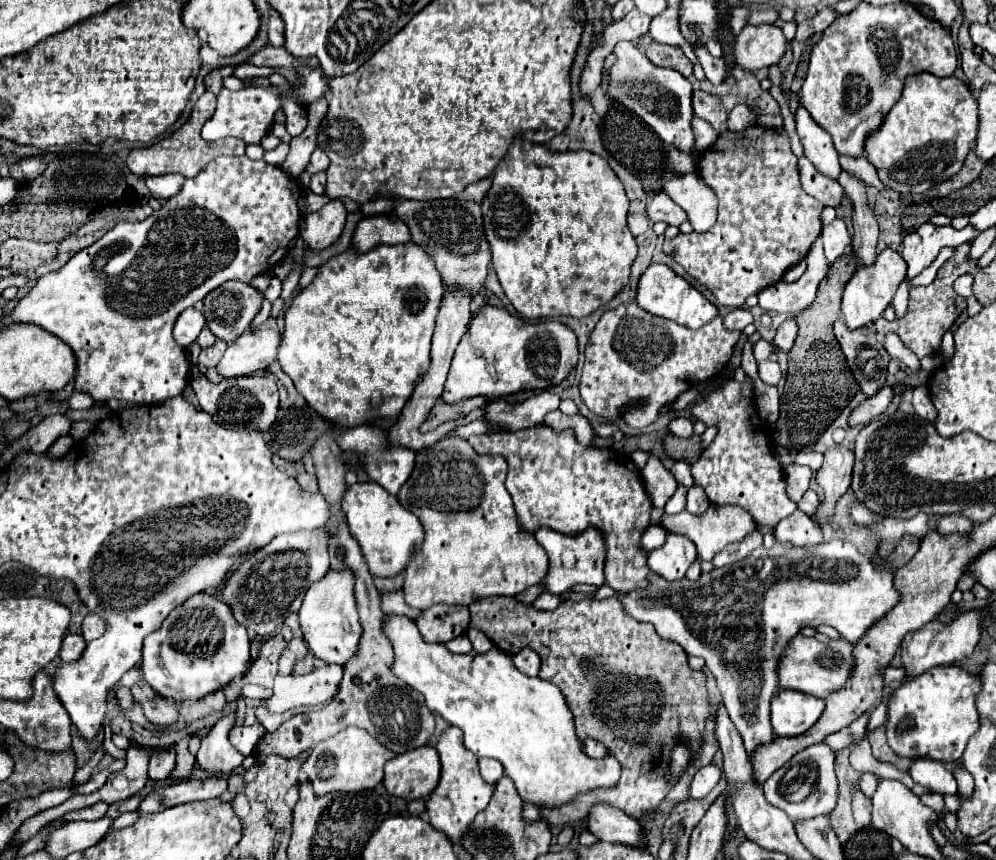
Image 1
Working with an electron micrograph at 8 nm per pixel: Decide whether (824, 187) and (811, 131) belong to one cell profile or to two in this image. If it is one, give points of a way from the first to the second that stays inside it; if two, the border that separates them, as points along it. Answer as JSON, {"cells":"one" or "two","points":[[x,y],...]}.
{"cells":"two","points":[[805,156],[818,168],[818,171],[821,171],[824,175],[827,175],[828,177],[832,177],[832,179],[838,180]]}

